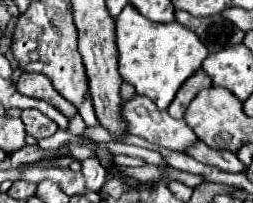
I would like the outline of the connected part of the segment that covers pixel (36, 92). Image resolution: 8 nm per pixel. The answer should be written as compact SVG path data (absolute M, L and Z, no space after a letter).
M23 73L19 83L17 83L17 91L21 95L29 95L29 97L49 101L49 103L53 103L53 107L57 107L59 111L65 111L65 115L69 115L69 117L73 117L77 113L77 109L67 99L57 95L57 91L49 83L49 79L41 73Z

